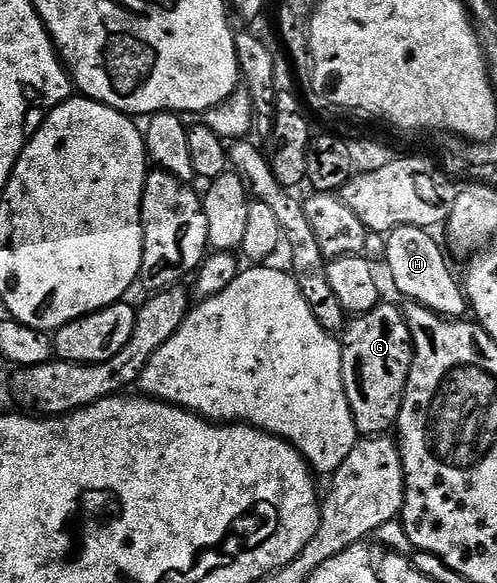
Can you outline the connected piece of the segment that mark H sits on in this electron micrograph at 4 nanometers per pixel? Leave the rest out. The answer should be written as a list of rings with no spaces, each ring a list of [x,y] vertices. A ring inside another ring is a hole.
[[[419,227],[392,229],[385,237],[383,265],[389,268],[389,277],[393,280],[394,287],[403,296],[409,297],[405,299],[439,314],[440,317],[464,318],[467,313],[467,298],[462,282],[453,278],[453,273],[449,270],[450,258],[442,242],[437,242],[433,236],[430,230]]]

